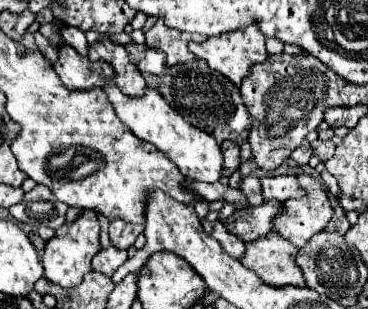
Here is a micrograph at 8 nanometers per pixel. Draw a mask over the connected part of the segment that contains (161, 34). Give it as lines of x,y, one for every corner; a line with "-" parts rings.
162,19
156,21
156,25
144,33
146,37
146,45
152,49
160,49
166,53
166,65
180,65
180,63
188,63
192,59
196,59
192,55
192,51
188,49
188,43
192,41
188,33
182,31
174,31
170,27
166,27
162,23

